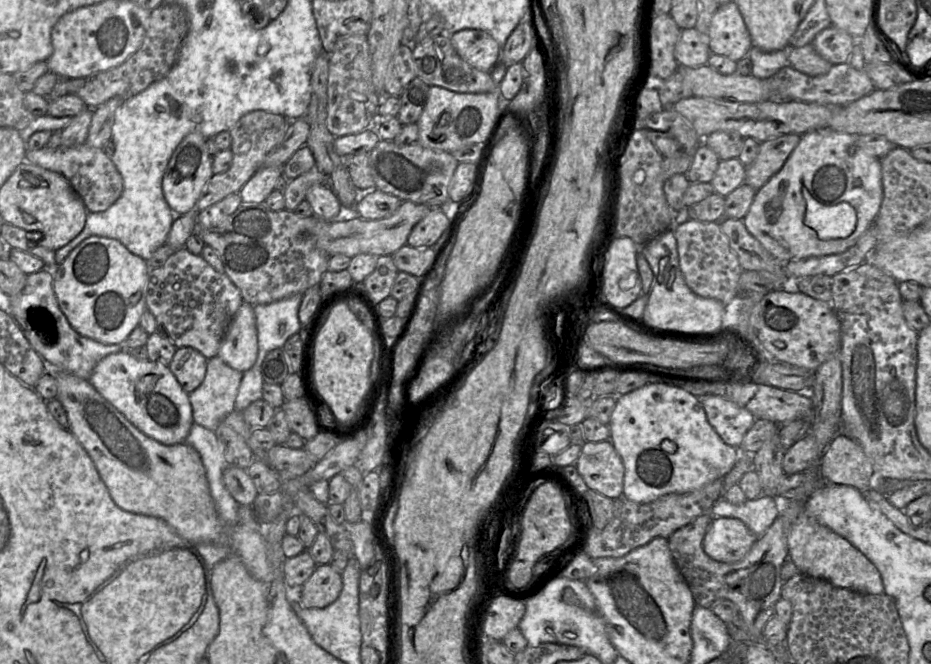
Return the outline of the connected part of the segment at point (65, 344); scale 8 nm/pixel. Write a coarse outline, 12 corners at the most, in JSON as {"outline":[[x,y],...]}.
{"outline":[[53,269],[27,275],[4,308],[54,371],[89,380],[127,351],[78,334],[61,311]]}

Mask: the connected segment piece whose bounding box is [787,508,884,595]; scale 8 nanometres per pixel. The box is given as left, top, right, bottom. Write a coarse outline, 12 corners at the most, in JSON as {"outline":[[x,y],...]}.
{"outline":[[809,517],[788,533],[801,574],[883,594],[877,567],[848,540]]}

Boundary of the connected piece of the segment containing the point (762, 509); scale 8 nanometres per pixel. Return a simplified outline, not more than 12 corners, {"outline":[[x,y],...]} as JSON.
{"outline":[[761,495],[741,505],[719,499],[714,518],[743,521],[760,538],[772,526],[781,505]]}

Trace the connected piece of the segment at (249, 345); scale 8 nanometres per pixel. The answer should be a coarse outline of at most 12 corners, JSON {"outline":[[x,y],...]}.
{"outline":[[243,302],[217,356],[244,373],[257,355],[254,308]]}

